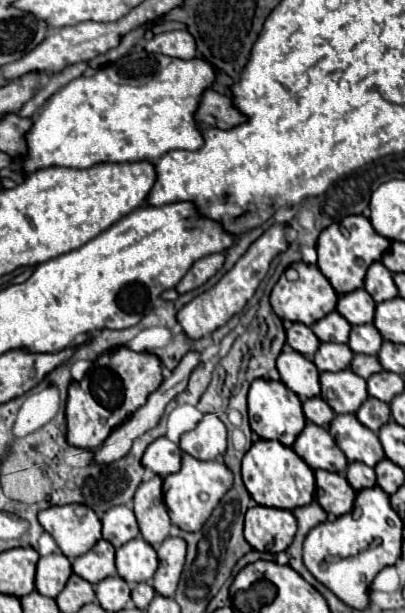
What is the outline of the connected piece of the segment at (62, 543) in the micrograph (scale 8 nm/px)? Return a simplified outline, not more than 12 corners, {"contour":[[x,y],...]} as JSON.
{"contour":[[55,505],[39,523],[67,559],[101,539],[83,505]]}

